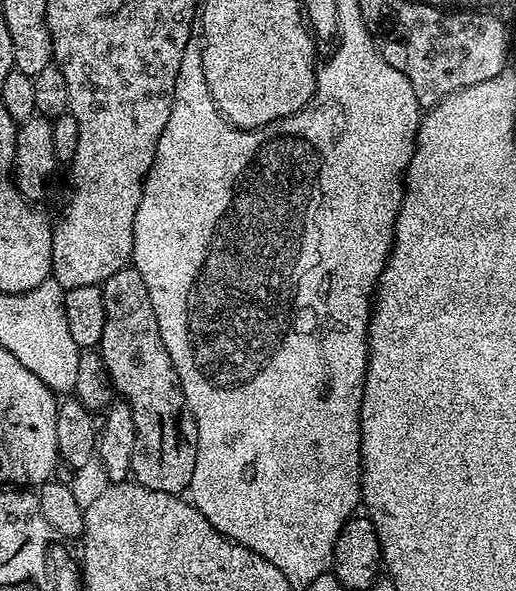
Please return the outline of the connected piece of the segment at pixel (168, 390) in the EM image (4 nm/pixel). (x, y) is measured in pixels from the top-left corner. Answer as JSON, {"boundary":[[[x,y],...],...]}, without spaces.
{"boundary":[[[128,267],[117,271],[117,275],[109,275],[101,288],[105,299],[105,331],[97,349],[103,354],[103,362],[116,394],[127,402],[133,415],[135,442],[130,476],[138,484],[153,491],[182,494],[191,484],[193,467],[197,467],[197,427],[193,415],[187,409],[177,367],[173,367],[173,359],[169,359],[169,351],[165,351],[165,343],[161,343],[161,331],[157,327],[157,315],[153,315],[149,287],[145,287],[145,279],[141,279],[135,268]]]}

